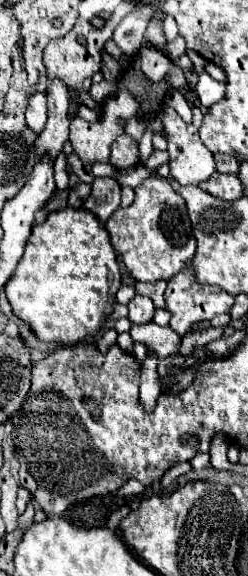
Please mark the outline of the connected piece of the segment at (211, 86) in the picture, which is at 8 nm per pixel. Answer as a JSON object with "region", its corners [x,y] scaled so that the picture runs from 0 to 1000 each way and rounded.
{"region":[[[835,125],[802,128],[802,142],[794,142],[786,156],[794,156],[794,167],[827,188],[859,184],[867,177],[883,177],[907,167],[907,146],[859,139]]]}

